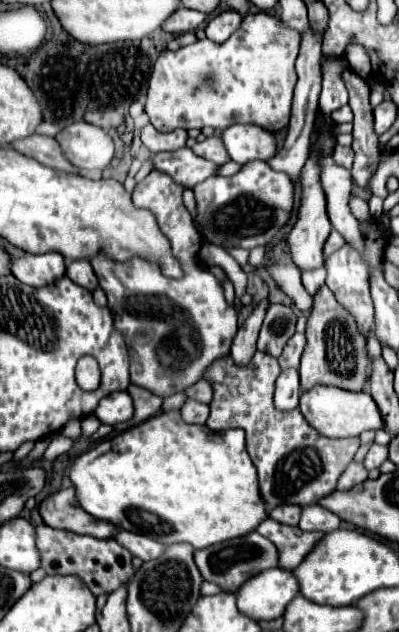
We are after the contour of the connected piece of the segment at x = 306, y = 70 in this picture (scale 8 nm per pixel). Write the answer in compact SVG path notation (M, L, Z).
M307 30L303 34L305 38L301 40L301 50L299 50L299 58L297 58L297 83L295 86L295 98L293 98L293 114L291 114L291 122L289 122L289 130L287 130L287 140L285 146L281 148L281 152L277 156L273 156L269 160L269 166L273 170L285 172L291 176L291 180L295 180L301 172L301 168L305 166L307 158L309 158L309 134L313 128L313 120L317 114L317 98L321 92L321 68L319 68L319 60L321 60L321 38L315 34L315 30Z

